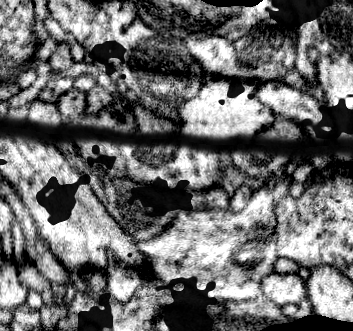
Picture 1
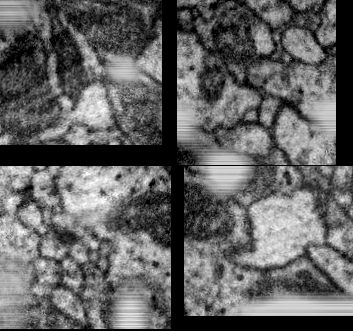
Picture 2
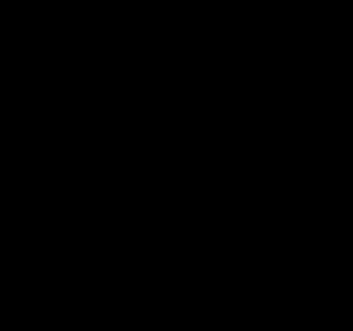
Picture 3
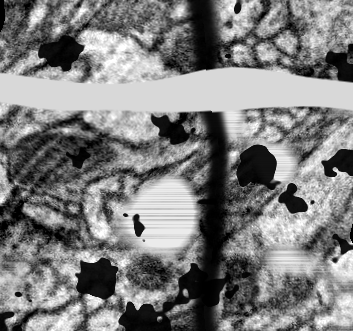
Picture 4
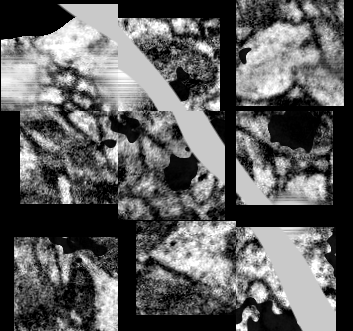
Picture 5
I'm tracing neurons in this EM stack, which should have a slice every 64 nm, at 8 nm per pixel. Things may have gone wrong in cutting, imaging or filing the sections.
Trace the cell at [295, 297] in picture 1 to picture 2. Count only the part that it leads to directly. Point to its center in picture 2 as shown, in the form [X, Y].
[241, 140]

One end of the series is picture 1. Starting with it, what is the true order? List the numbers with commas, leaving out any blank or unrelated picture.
1, 4, 5, 2

